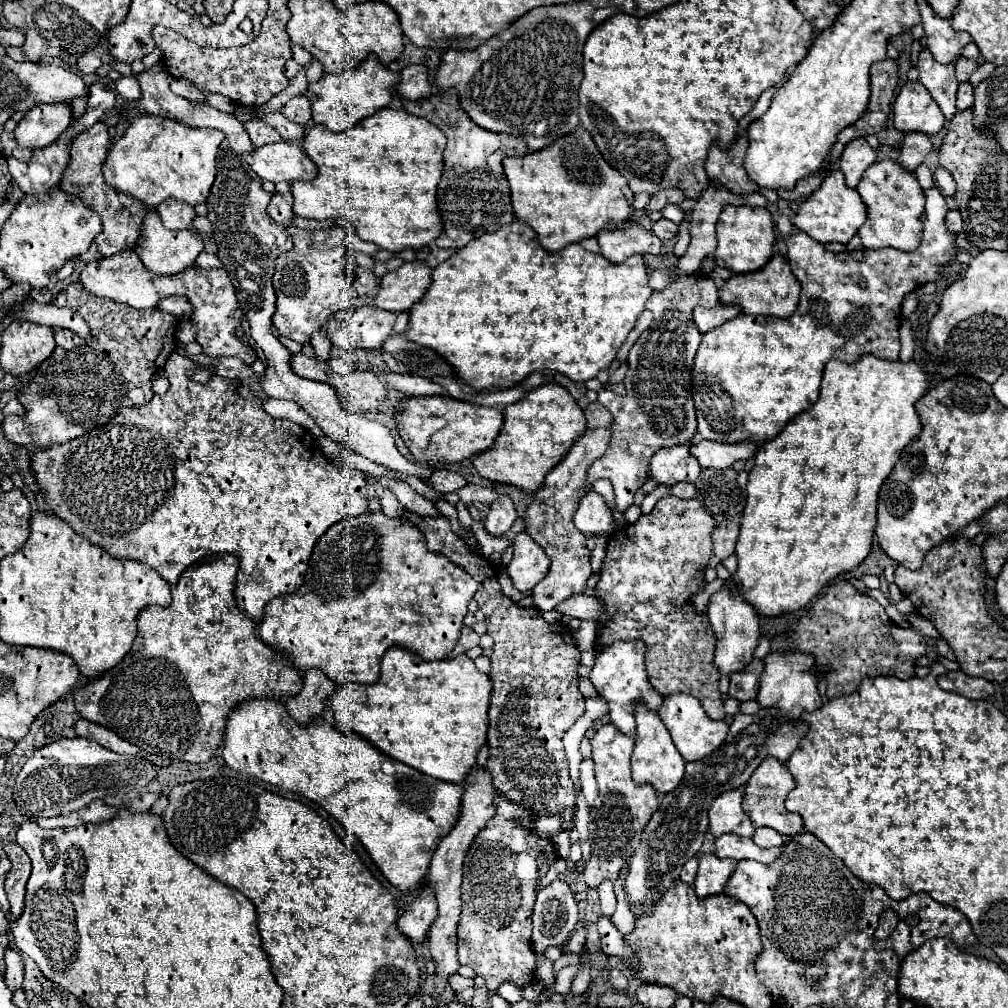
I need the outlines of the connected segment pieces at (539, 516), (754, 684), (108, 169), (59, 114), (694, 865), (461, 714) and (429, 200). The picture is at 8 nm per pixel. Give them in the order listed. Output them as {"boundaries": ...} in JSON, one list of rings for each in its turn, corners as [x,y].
{"boundaries":[[[[592,403],[592,411],[586,411],[586,433],[584,433],[584,437],[578,439],[572,445],[572,449],[562,459],[562,463],[556,465],[548,473],[544,485],[536,491],[536,501],[532,505],[540,505],[540,507],[534,509],[528,515],[526,533],[552,559],[548,575],[532,591],[534,605],[540,611],[552,611],[558,603],[568,599],[572,593],[582,593],[584,587],[586,587],[588,577],[592,575],[590,551],[586,549],[586,537],[580,531],[576,531],[576,527],[572,523],[572,517],[574,517],[574,511],[576,511],[574,505],[578,505],[578,499],[584,493],[582,489],[584,489],[584,483],[586,483],[586,469],[590,467],[592,461],[598,459],[598,455],[602,455],[606,451],[606,443],[610,439],[610,427],[612,427],[610,413],[600,403]]],[[[754,659],[744,673],[736,673],[730,677],[730,697],[738,701],[756,699],[760,689],[760,673],[764,671],[764,663],[760,659]]],[[[142,113],[130,121],[126,135],[112,145],[104,163],[104,179],[110,187],[128,193],[148,207],[166,199],[180,199],[188,205],[204,203],[216,179],[216,153],[224,133],[198,129],[160,115]]],[[[52,103],[36,105],[26,111],[24,119],[16,127],[16,141],[20,147],[44,147],[60,137],[66,127],[72,123],[72,103]]],[[[690,859],[690,861],[684,865],[684,871],[682,871],[682,875],[680,875],[680,881],[684,881],[684,883],[694,883],[696,869],[698,869],[698,859]]],[[[390,649],[382,657],[382,671],[376,685],[360,687],[360,695],[346,695],[346,689],[336,689],[332,695],[332,709],[336,717],[336,727],[342,733],[356,733],[370,741],[378,751],[388,755],[394,761],[400,761],[408,767],[418,769],[424,775],[464,783],[476,765],[476,755],[486,743],[488,731],[488,705],[492,681],[486,673],[478,671],[472,659],[466,655],[456,657],[454,661],[422,661],[418,655],[408,649]]],[[[382,109],[366,119],[362,119],[360,123],[356,123],[356,127],[350,127],[348,131],[342,131],[342,133],[332,133],[320,125],[314,125],[312,129],[306,131],[306,137],[302,141],[302,147],[304,151],[308,153],[308,157],[318,165],[318,177],[314,181],[296,181],[292,183],[292,197],[294,197],[294,213],[298,217],[304,217],[304,219],[338,219],[338,217],[346,217],[350,221],[352,227],[356,227],[356,233],[362,241],[366,243],[374,243],[378,245],[380,249],[386,249],[386,251],[392,251],[392,253],[402,253],[404,249],[412,249],[412,251],[420,251],[424,247],[430,247],[434,243],[434,239],[438,239],[444,231],[444,223],[442,223],[442,217],[438,213],[438,205],[436,205],[436,191],[438,191],[438,185],[440,185],[440,179],[442,179],[442,173],[444,173],[444,161],[442,161],[442,151],[446,147],[446,137],[444,133],[432,125],[430,121],[422,119],[422,117],[414,117],[402,109]]]]}

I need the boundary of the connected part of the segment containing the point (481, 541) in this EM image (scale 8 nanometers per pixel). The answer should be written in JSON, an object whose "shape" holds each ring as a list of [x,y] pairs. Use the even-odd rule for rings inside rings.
{"shape":[[[470,503],[468,505],[468,511],[470,511],[470,515],[472,515],[472,533],[476,535],[476,541],[478,541],[479,546],[481,547],[482,555],[492,565],[500,566],[502,549],[506,549],[514,543],[508,539],[508,537],[502,536],[501,539],[496,539],[496,537],[490,537],[488,533],[486,533],[486,529],[484,529],[484,523],[480,521],[480,511]]]}

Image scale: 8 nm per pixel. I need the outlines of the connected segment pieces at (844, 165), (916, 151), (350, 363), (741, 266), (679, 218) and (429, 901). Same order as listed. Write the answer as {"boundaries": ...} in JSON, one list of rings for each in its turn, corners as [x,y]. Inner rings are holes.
{"boundaries":[[[[854,139],[840,159],[840,169],[846,177],[848,187],[856,187],[862,173],[876,161],[876,151],[868,145],[866,139]]],[[[908,133],[904,137],[904,145],[900,149],[900,155],[896,163],[906,171],[916,171],[916,167],[926,159],[926,155],[932,151],[932,141],[926,135],[920,133]]],[[[332,345],[330,357],[328,357],[328,367],[332,373],[348,373],[348,371],[356,371],[358,363],[350,351]]],[[[726,205],[720,213],[720,219],[716,223],[716,265],[728,269],[730,273],[754,273],[756,269],[762,269],[774,255],[774,223],[766,209],[758,207],[752,209],[748,205],[744,207],[732,207]]],[[[666,205],[666,207],[662,209],[662,217],[666,217],[666,219],[670,219],[672,223],[680,225],[680,223],[686,219],[686,213],[684,213],[684,209],[678,207],[678,205]]],[[[424,885],[422,889],[416,891],[416,897],[410,905],[408,911],[404,911],[398,917],[398,929],[402,935],[406,935],[414,945],[416,943],[424,943],[424,939],[428,937],[428,931],[436,919],[436,899],[434,899],[434,891],[430,885]]]]}

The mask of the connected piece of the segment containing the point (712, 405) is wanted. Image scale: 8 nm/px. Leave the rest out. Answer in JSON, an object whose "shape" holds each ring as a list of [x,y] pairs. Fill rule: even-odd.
{"shape":[[[938,187],[924,189],[926,221],[922,243],[916,251],[904,253],[896,249],[858,249],[846,253],[830,253],[822,243],[816,243],[806,233],[792,233],[786,237],[788,263],[794,277],[800,281],[800,303],[790,319],[738,315],[702,337],[696,363],[692,369],[694,403],[698,415],[698,435],[702,439],[720,443],[754,441],[758,445],[774,439],[786,423],[812,407],[818,399],[822,369],[830,359],[840,359],[854,365],[862,355],[876,355],[878,359],[896,361],[900,353],[900,305],[902,299],[928,281],[940,277],[940,269],[954,261],[954,233],[946,229],[944,217],[948,205]]]}

